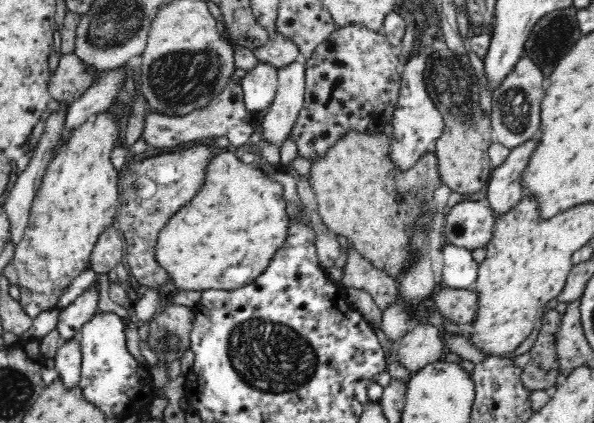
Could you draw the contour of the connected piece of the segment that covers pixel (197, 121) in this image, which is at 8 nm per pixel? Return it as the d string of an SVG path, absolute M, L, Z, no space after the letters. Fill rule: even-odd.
M236 68L234 75L230 77L230 81L226 83L224 91L216 94L208 102L208 107L202 109L194 109L188 115L165 115L151 111L148 108L146 117L144 117L144 129L141 138L146 141L149 147L176 147L180 143L188 143L188 141L198 141L206 138L215 138L221 135L228 137L230 143L237 148L249 143L249 137L255 132L252 125L251 114L245 107L243 100L243 90L241 81L246 76L247 71Z

